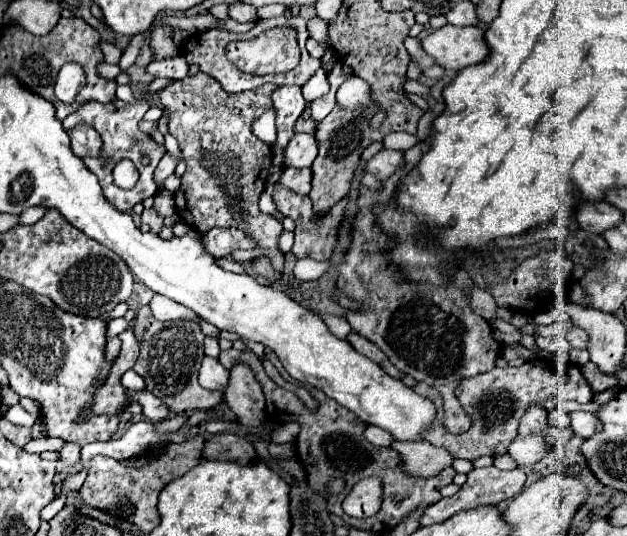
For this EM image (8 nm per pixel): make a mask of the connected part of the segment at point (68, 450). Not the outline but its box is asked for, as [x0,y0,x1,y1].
[58,442,81,463]

